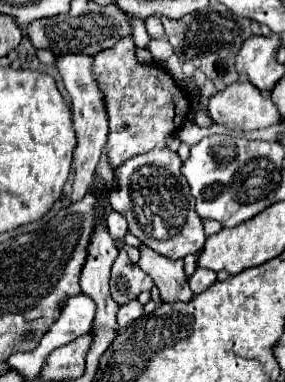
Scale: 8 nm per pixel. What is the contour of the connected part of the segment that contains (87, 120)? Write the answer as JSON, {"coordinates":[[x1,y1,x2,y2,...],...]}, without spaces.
{"coordinates":[[73,54,73,56,61,56,57,58,57,70,65,82,65,88,71,96,71,110,73,110,73,128,77,134,77,148,73,154,73,192,71,192,71,202,81,200,89,186,93,184,95,178,95,170,101,158,101,152,107,144,107,136,109,136,109,122,107,122,107,108,105,108,105,94,101,92,101,88,97,86,97,80,93,76,93,58,89,56,81,56,81,54]]}

